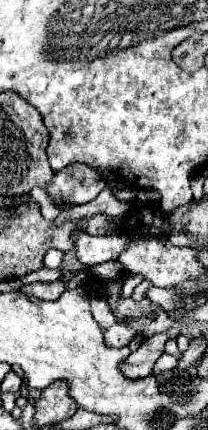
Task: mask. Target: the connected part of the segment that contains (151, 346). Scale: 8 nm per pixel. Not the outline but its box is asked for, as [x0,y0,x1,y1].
[120,322,182,379]

